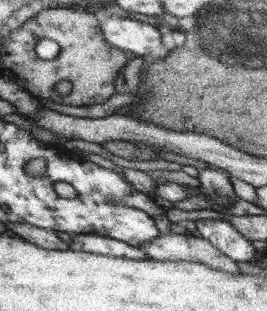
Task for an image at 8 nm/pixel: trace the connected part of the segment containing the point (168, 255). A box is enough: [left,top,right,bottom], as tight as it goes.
[139,232,241,275]

